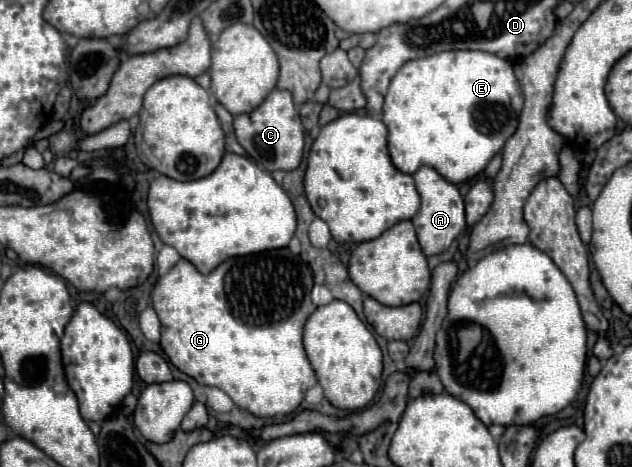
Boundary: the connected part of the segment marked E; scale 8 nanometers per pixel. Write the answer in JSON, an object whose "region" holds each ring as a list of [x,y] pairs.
{"region":[[[443,51],[407,61],[391,79],[383,105],[391,161],[409,175],[429,165],[449,183],[465,183],[479,175],[515,133],[521,107],[523,93],[513,65],[493,53]]]}

